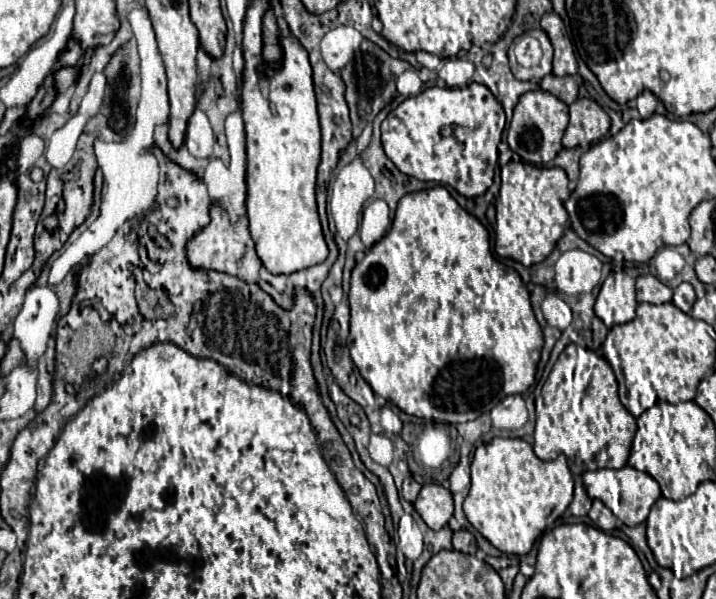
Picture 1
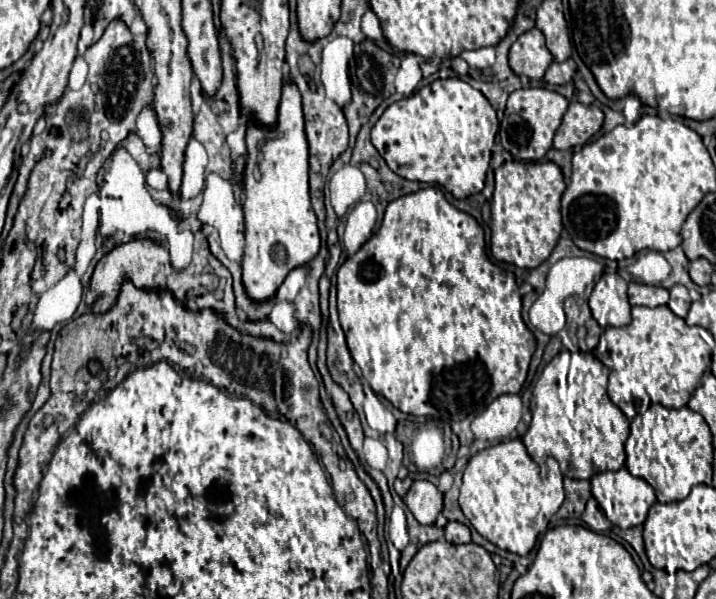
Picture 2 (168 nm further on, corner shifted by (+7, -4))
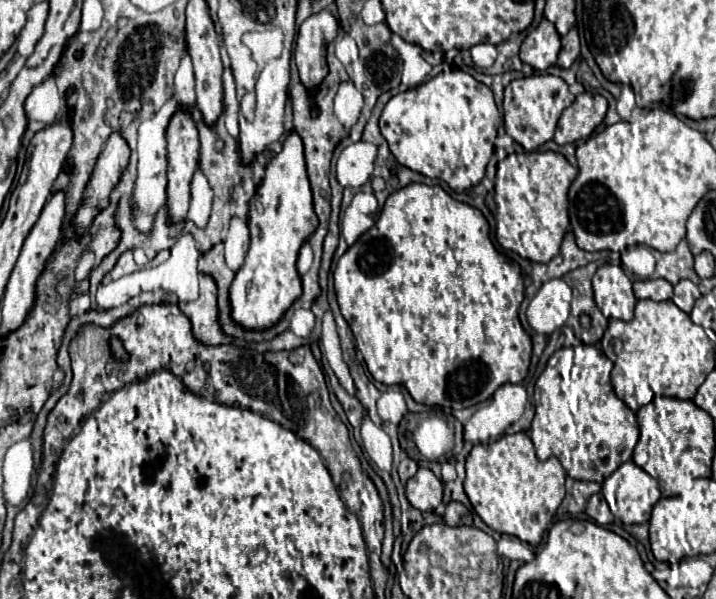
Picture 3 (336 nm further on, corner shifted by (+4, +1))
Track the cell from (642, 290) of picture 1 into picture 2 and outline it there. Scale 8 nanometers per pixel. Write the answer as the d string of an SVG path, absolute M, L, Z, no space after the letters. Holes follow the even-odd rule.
M630 282L628 299L632 306L664 306L668 302L668 290L662 286L648 286L640 282Z

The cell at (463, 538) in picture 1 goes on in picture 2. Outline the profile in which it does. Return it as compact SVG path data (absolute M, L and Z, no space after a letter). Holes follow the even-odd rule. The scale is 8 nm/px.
M454 520L446 524L444 534L446 534L446 540L452 544L466 544L472 540L468 526L464 526L462 522L454 522Z

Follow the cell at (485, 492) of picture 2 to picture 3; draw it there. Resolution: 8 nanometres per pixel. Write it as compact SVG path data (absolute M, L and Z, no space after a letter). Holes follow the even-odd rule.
M527 433L503 435L499 441L475 445L465 463L465 493L475 513L497 533L519 537L529 545L543 539L565 497L565 469L557 457L539 461Z

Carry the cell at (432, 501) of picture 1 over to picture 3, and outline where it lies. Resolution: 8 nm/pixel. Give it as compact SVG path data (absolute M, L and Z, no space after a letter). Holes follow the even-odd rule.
M421 467L417 475L407 481L405 495L415 509L431 513L443 499L443 483L433 475L431 469Z

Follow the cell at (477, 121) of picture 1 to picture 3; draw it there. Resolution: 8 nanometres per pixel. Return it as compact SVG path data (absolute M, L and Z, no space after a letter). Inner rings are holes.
M463 71L439 73L417 89L395 95L379 119L381 133L403 167L443 179L453 191L465 191L483 181L501 123L491 89Z

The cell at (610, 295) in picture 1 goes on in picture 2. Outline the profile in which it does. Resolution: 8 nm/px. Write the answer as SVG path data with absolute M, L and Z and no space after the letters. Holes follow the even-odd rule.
M602 274L602 278L596 282L588 302L596 322L602 328L628 326L632 306L626 290L628 284L620 274Z

